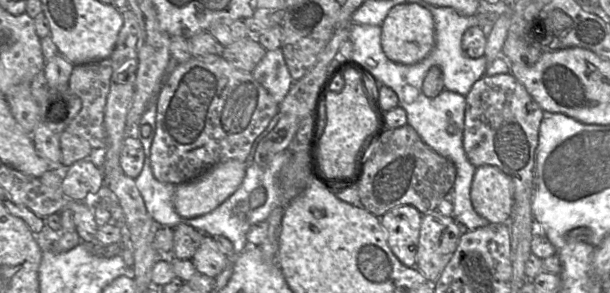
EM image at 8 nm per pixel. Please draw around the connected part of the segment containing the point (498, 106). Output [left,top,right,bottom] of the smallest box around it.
[463,74,544,193]

